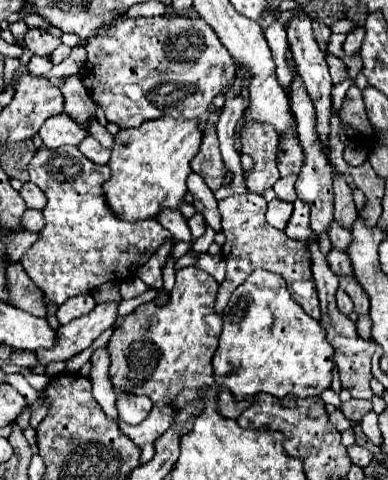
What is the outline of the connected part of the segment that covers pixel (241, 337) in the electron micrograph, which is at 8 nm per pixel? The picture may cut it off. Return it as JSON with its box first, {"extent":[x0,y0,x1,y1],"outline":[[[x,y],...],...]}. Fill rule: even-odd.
{"extent":[213,273,333,401],"outline":[[[253,273],[247,277],[243,285],[235,289],[229,299],[229,305],[223,311],[223,331],[219,339],[219,347],[213,355],[213,377],[215,383],[227,387],[237,401],[245,397],[253,397],[257,393],[269,393],[277,399],[283,399],[287,393],[295,393],[301,397],[321,395],[329,389],[333,379],[333,347],[325,337],[319,321],[311,319],[287,291],[287,285],[281,279],[279,291],[253,291]]]}

